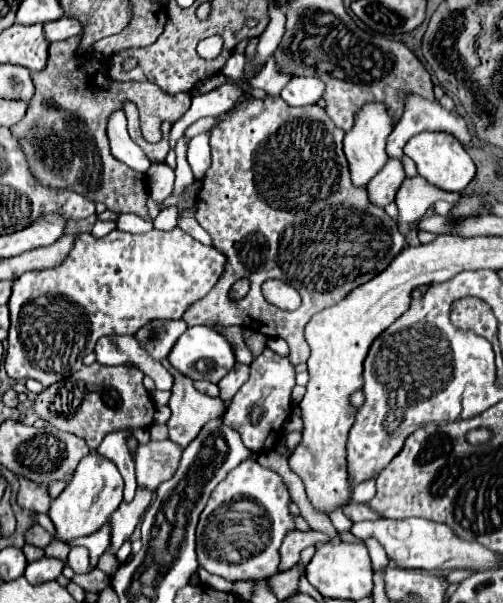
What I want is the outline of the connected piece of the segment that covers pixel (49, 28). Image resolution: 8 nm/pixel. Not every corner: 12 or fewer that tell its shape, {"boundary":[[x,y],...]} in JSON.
{"boundary":[[68,16],[44,24],[48,42],[66,40],[82,32]]}

